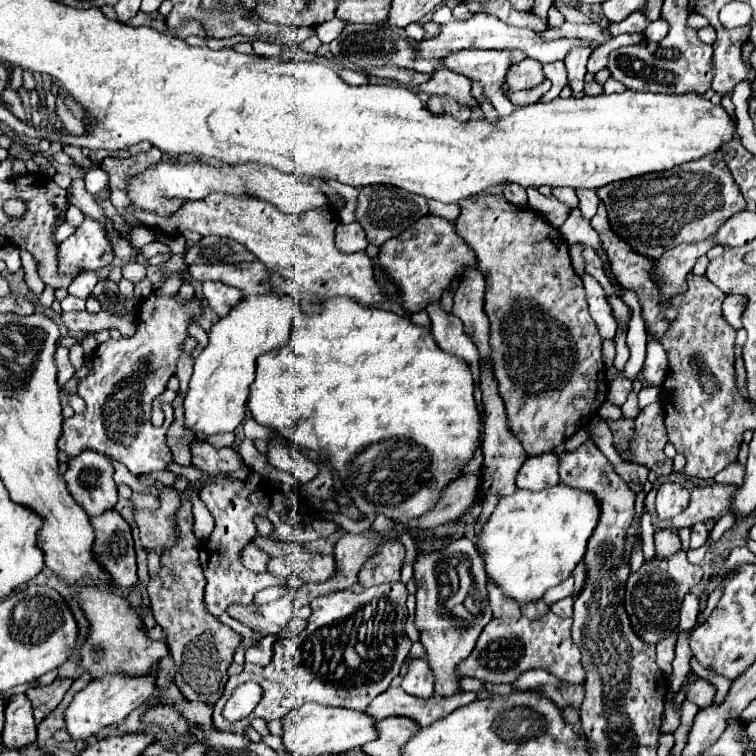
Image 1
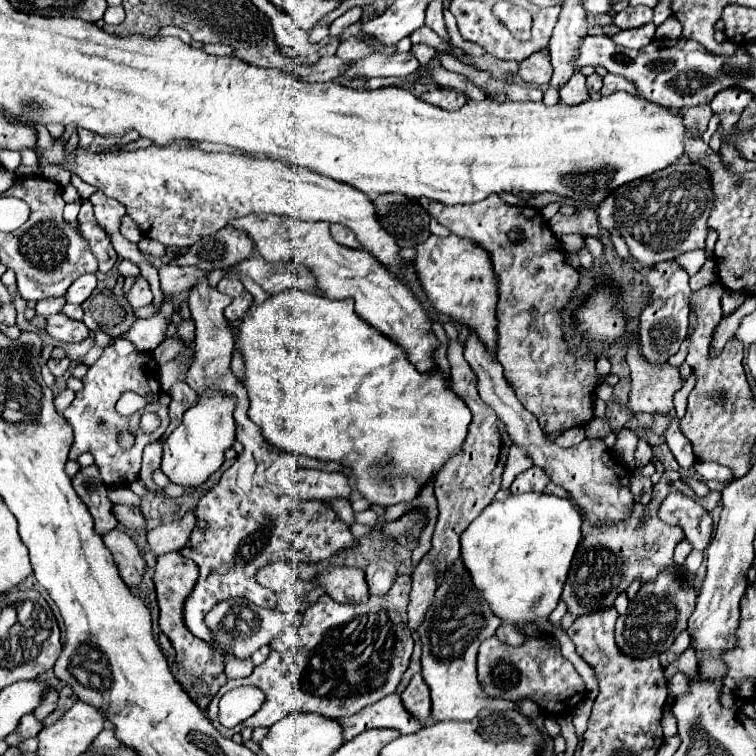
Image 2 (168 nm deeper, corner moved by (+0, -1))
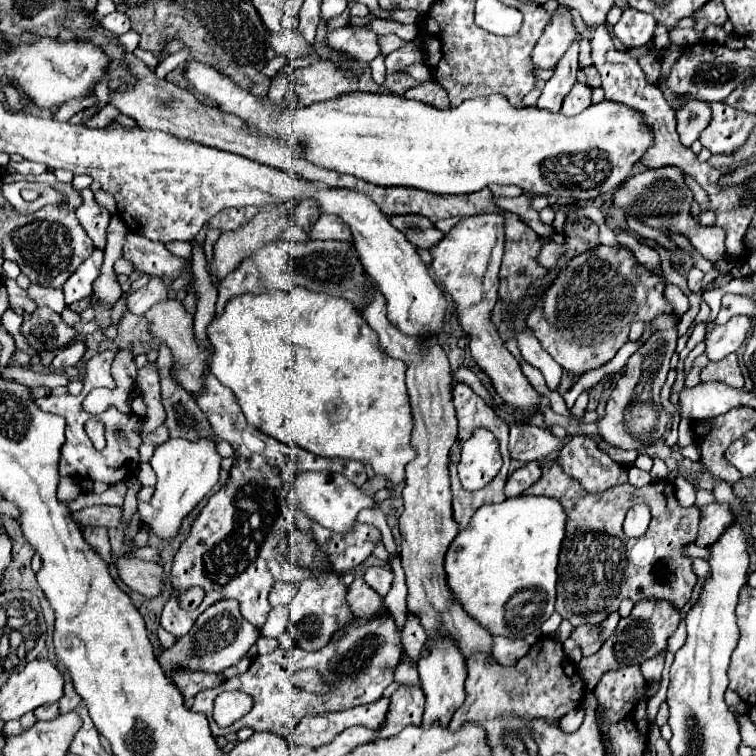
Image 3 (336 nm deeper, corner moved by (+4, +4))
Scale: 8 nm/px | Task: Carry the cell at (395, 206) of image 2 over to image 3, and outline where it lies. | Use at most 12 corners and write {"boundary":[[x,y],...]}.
{"boundary":[[421,215],[389,219],[415,247],[431,249],[445,233]]}

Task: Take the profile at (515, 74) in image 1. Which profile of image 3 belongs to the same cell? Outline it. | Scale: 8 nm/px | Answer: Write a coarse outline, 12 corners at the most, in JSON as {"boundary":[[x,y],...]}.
{"boundary":[[571,13],[553,15],[533,49],[555,67],[575,39]]}

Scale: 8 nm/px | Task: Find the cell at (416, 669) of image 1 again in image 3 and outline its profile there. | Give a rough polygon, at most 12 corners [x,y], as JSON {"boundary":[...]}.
{"boundary":[[399,687],[377,735],[397,735],[421,725],[421,687]]}

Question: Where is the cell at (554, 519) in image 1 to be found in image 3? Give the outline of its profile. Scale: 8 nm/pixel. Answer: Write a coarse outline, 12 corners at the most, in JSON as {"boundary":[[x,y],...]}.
{"boundary":[[485,505],[445,555],[453,599],[489,635],[553,613],[565,511]]}

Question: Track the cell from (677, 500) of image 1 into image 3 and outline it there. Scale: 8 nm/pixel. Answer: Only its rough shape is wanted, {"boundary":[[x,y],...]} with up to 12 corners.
{"boundary":[[729,503],[701,507],[697,545],[711,547],[735,523]]}

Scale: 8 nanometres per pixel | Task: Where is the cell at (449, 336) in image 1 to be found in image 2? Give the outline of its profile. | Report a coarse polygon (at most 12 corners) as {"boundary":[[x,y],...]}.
{"boundary":[[449,340],[453,390],[473,412],[463,456],[435,474],[431,550],[411,574],[411,630],[463,530],[499,492],[511,440]]}

